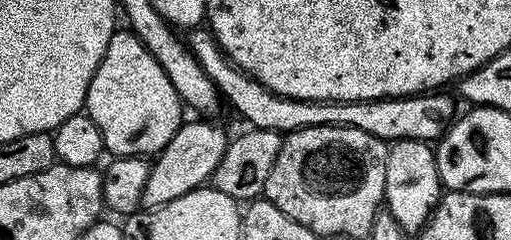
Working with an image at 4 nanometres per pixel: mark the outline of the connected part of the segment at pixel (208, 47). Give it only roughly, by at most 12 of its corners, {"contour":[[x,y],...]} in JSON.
{"contour":[[208,28],[188,49],[254,129],[346,125],[386,143],[436,142],[459,108],[445,91],[381,101],[275,95]]}

